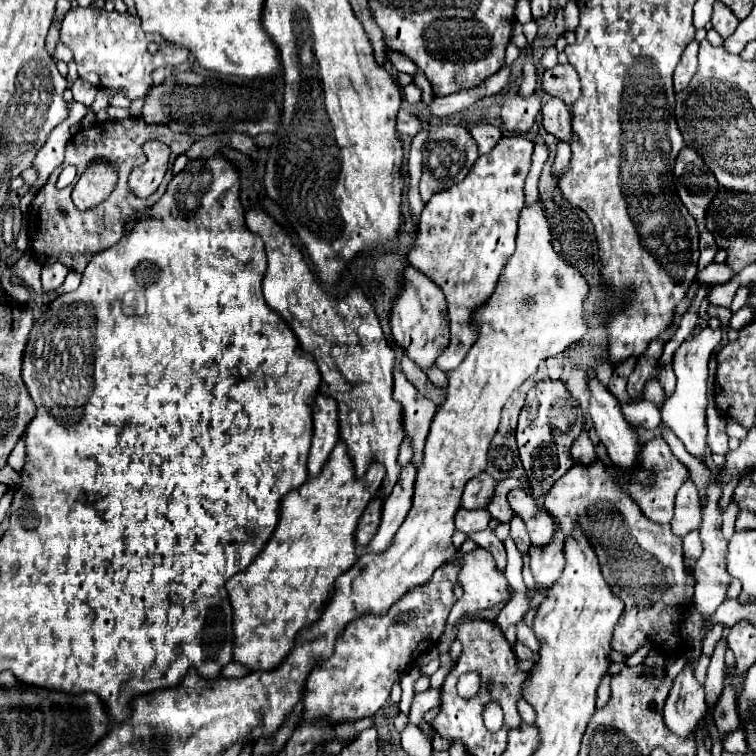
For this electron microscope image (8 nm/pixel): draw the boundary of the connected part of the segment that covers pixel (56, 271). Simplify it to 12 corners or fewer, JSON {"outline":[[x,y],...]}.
{"outline":[[61,262],[41,268],[41,284],[45,292],[63,284],[69,268]]}

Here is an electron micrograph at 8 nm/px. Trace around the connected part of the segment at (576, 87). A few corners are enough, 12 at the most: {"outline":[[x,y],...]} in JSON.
{"outline":[[557,64],[541,78],[541,88],[569,108],[581,94],[571,64]]}

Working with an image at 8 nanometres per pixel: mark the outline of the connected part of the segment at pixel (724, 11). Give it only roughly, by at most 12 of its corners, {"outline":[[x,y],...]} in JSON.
{"outline":[[715,2],[711,24],[729,38],[739,20],[723,2]]}

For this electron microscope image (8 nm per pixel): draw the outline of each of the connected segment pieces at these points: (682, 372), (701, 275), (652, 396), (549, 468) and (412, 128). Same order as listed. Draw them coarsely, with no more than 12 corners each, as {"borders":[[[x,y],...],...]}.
{"borders":[[[703,326],[677,348],[677,388],[663,424],[703,460],[707,376],[721,332]],[[711,262],[697,272],[701,286],[725,284],[733,272],[725,264]],[[659,380],[647,384],[639,398],[657,406],[667,400]],[[563,382],[529,390],[517,446],[535,500],[573,466],[583,410]],[[399,110],[397,132],[413,138],[421,130],[419,118]]]}

